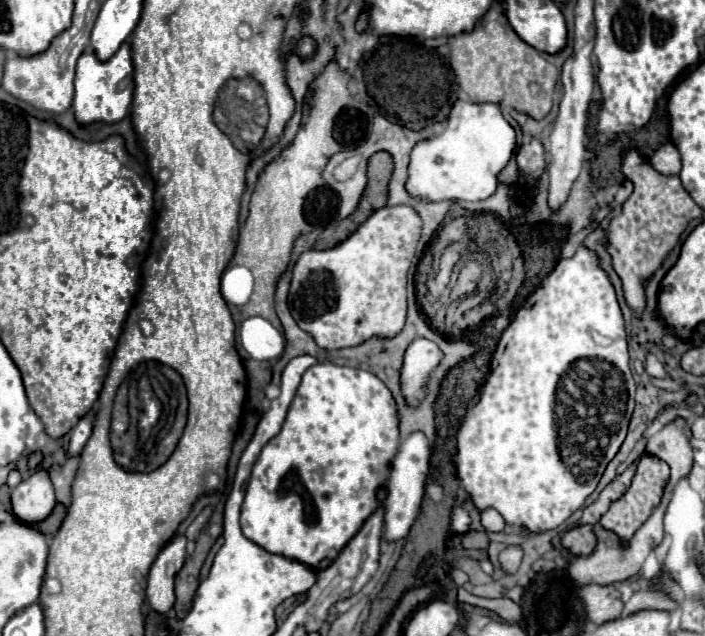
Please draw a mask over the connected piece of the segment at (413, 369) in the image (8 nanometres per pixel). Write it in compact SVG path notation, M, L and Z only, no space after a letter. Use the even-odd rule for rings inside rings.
M417 338L405 352L405 362L401 370L401 390L409 404L419 404L425 394L425 382L433 368L441 360L441 350L435 342Z

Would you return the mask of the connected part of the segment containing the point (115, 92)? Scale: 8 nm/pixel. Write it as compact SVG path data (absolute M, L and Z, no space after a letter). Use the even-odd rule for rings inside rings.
M127 42L107 62L99 62L93 52L85 52L79 58L75 74L75 98L73 98L75 120L79 126L87 126L91 122L115 124L123 120L129 112L131 96L133 96L133 60Z

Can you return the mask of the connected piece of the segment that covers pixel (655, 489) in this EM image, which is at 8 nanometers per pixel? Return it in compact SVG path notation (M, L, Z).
M643 456L639 466L637 466L637 472L633 476L633 482L629 486L629 490L611 504L611 508L601 516L599 524L605 528L605 530L611 530L619 536L619 540L623 544L627 544L633 534L641 528L641 524L651 516L651 512L659 506L661 502L661 496L663 496L663 490L665 490L665 484L669 480L669 466L665 462L661 462L659 458L653 458L653 456Z

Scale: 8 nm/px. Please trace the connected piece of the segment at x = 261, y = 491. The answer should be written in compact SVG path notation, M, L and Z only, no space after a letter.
M329 362L311 366L303 374L279 434L265 444L253 466L241 506L243 534L267 552L305 562L313 572L325 570L381 504L377 492L389 482L389 464L397 454L397 446L397 402L375 374Z

